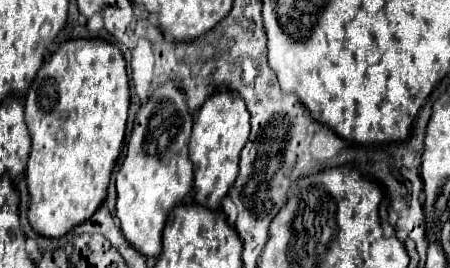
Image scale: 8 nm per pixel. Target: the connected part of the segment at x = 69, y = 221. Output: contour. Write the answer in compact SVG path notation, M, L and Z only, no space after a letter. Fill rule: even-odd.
M69 40L43 64L25 96L25 122L31 132L31 156L25 178L29 188L29 224L45 238L61 238L89 220L107 196L113 166L121 154L129 112L129 78L121 50L105 40ZM67 128L67 140L59 136Z

